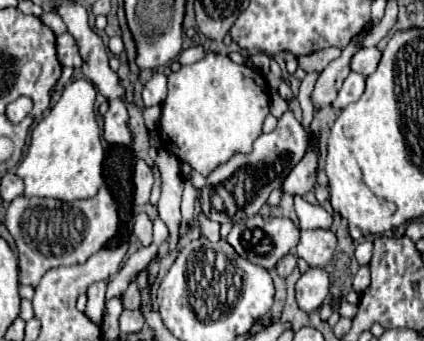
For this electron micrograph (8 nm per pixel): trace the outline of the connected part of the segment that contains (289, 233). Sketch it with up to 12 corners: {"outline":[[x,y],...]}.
{"outline":[[253,215],[227,241],[247,261],[273,269],[299,243],[287,217]]}

